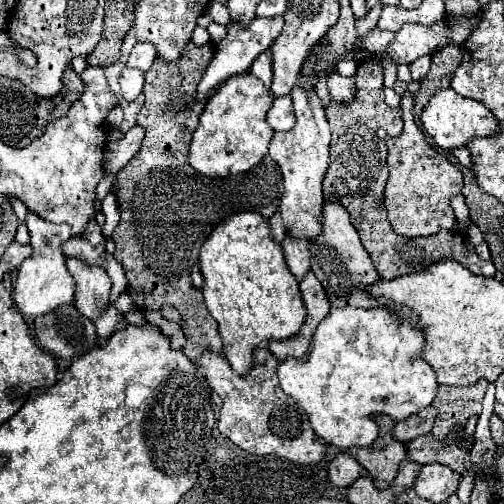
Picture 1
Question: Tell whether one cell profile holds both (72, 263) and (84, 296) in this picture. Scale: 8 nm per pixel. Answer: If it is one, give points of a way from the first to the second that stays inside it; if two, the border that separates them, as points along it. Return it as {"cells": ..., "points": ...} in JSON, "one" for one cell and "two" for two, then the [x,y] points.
{"cells":"one","points":[[82,280]]}

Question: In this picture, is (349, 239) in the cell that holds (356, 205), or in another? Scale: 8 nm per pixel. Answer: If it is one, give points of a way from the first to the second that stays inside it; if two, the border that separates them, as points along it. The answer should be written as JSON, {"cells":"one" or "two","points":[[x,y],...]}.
{"cells":"two","points":[[324,199],[338,202],[349,212],[351,224],[353,224],[354,229],[357,229],[359,238],[365,250],[369,253],[380,277]]}

